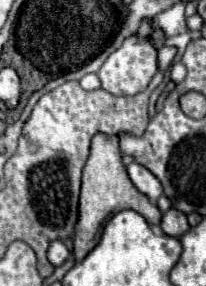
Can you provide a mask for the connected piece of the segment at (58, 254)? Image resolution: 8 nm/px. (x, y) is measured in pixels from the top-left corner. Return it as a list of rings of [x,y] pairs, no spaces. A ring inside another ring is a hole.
[[[62,240],[50,242],[50,248],[48,248],[48,260],[50,260],[54,266],[60,266],[68,256],[70,256],[70,250],[66,248],[66,244],[64,244]]]

